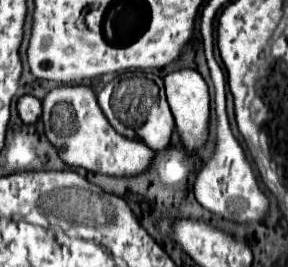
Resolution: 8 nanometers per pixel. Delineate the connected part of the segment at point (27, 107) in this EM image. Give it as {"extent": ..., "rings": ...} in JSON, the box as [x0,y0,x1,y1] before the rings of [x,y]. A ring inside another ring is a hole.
{"extent":[16,95,42,123],"rings":[[[22,95],[16,103],[16,109],[18,109],[18,115],[24,123],[34,123],[38,121],[40,113],[42,113],[42,105],[40,105],[40,99],[32,97],[32,95]]]}

